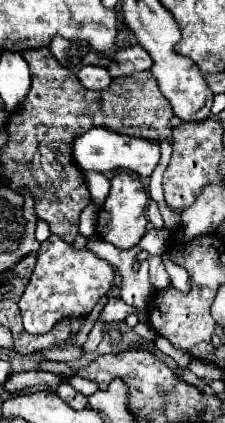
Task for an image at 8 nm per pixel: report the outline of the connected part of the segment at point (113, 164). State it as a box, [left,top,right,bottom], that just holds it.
[73,128,159,178]

